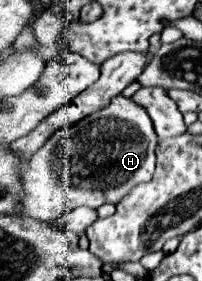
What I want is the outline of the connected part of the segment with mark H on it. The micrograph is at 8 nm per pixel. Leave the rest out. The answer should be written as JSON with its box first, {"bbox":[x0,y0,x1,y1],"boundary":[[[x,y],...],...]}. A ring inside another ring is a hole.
{"bbox":[21,94,157,222],"boundary":[[[121,94],[115,96],[109,106],[101,108],[93,116],[87,116],[85,120],[79,120],[73,126],[65,126],[57,130],[31,156],[29,170],[23,174],[25,200],[23,200],[21,214],[31,216],[41,222],[51,222],[79,206],[99,208],[105,202],[117,204],[133,186],[151,180],[153,170],[155,170],[155,146],[157,146],[157,134],[153,130],[147,110],[135,104],[131,98],[123,98]]]}

